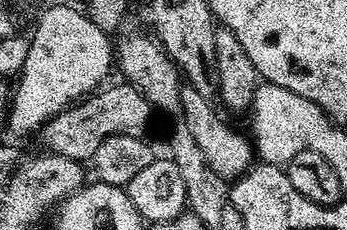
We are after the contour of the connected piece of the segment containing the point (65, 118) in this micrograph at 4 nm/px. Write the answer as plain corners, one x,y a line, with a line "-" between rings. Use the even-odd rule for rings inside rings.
120,85
113,86
110,90
98,89
82,98
80,102
61,110
41,127
39,137
45,145
42,147
50,154
67,156
71,160
85,164
92,159
103,140
115,138
119,134
141,136
149,126
149,117
154,117
155,111
137,87

